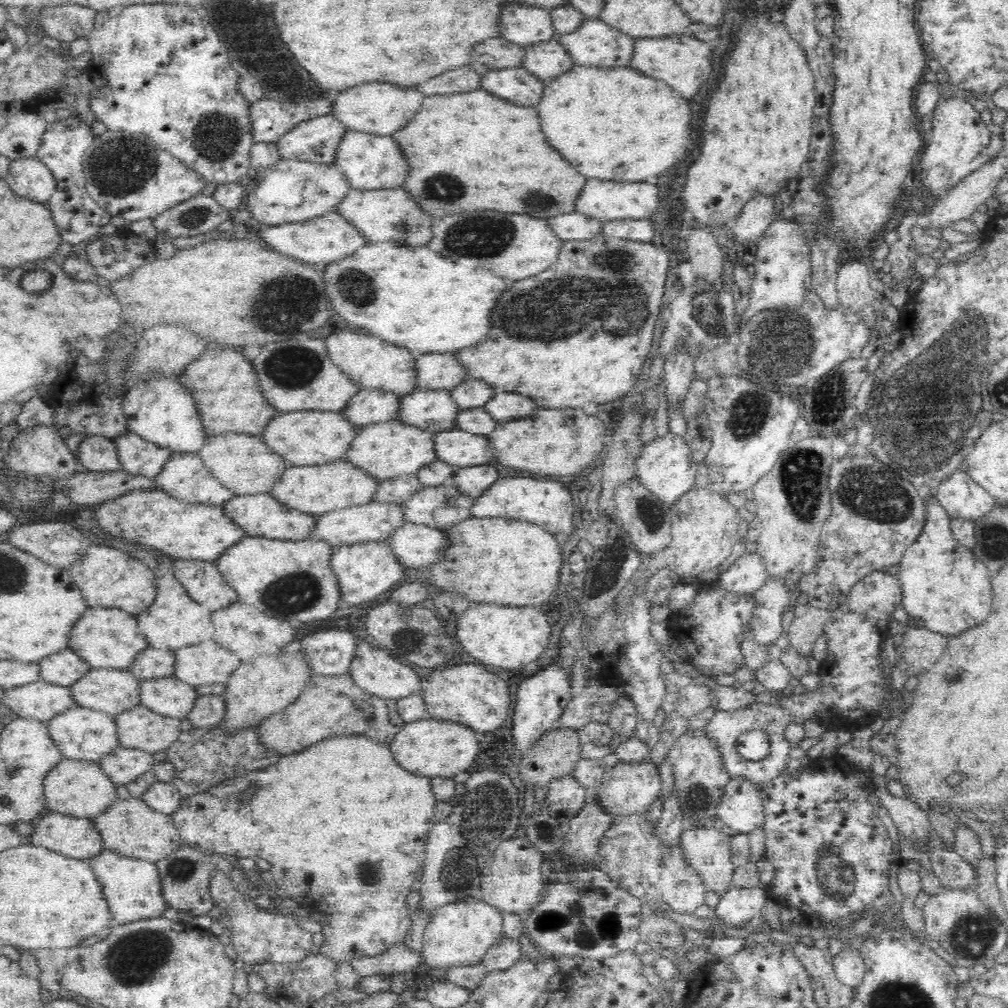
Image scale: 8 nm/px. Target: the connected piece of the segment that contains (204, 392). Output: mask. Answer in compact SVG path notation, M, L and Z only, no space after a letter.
M220 348L214 352L206 352L200 360L192 362L184 370L184 380L196 388L196 398L200 400L200 414L204 420L204 428L210 436L218 436L224 432L246 432L246 434L262 434L270 420L278 414L272 404L268 404L258 372L252 370L252 364L242 358L234 348Z

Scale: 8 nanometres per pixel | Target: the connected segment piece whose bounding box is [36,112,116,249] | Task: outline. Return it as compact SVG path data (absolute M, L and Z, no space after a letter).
M80 112L70 119L48 125L36 156L54 173L57 182L56 190L46 203L52 211L52 217L60 230L65 247L71 249L82 248L102 233L113 229L116 223L116 219L104 207L94 202L87 193L83 160L89 144L93 141L96 126L92 126L90 132L90 124L86 124L88 120L84 122L78 120L80 118L78 114Z

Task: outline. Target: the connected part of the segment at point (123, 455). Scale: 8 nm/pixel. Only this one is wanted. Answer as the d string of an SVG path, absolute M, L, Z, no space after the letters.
M126 431L113 439L122 469L140 476L155 477L164 470L172 458L172 450L146 440L132 431Z

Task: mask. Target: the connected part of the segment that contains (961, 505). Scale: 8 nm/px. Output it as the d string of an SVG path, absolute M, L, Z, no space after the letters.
M962 469L940 484L936 496L950 519L960 518L972 523L990 514L998 505L996 499Z

